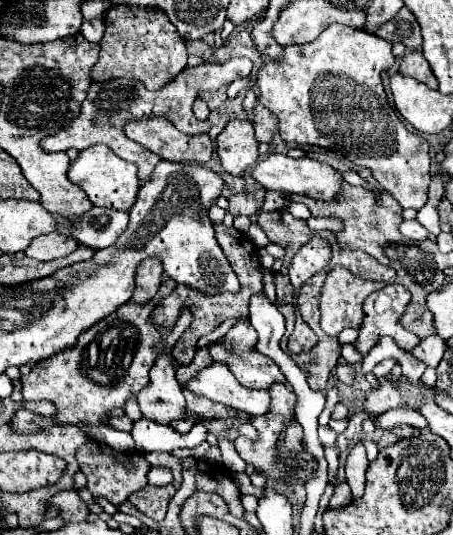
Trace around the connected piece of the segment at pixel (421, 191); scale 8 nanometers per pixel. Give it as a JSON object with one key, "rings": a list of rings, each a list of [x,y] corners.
{"rings":[[[330,25],[316,41],[306,45],[290,45],[284,49],[284,63],[262,57],[264,65],[258,71],[258,103],[264,105],[276,119],[280,137],[298,145],[318,145],[348,157],[358,167],[370,167],[374,179],[406,209],[422,209],[426,205],[430,185],[430,155],[428,141],[420,133],[412,133],[400,121],[398,113],[388,105],[382,71],[392,67],[392,43],[366,33],[364,29],[350,29],[346,25]]]}

